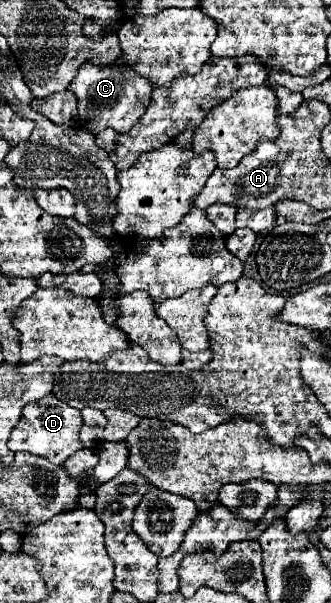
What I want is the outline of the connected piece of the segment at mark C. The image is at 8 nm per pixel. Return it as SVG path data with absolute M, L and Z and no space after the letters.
M113 61L109 65L81 65L69 89L77 95L81 127L97 135L107 127L115 129L117 133L127 133L149 107L153 85L149 85L145 77L137 77L137 73L129 69L129 65L117 65L117 61Z

